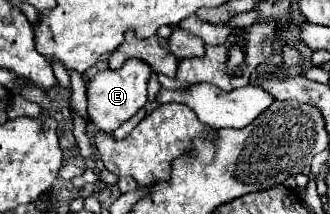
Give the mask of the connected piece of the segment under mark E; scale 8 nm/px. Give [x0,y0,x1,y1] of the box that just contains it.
[87,59,151,133]

